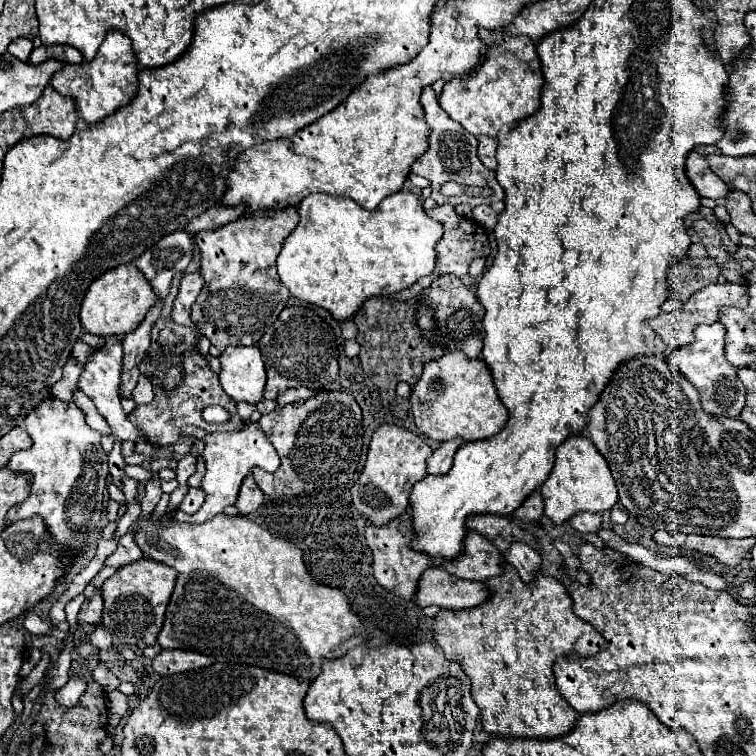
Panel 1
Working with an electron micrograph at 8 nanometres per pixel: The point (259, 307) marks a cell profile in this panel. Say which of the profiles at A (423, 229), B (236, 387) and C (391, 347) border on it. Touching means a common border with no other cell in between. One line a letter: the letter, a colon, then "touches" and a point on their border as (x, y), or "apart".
A: touches (279, 253)
B: touches (239, 345)
C: apart

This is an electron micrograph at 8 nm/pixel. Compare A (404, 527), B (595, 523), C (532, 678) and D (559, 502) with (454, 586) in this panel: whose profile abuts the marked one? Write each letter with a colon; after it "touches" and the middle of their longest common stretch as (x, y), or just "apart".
A: touches (419, 580)
B: apart
C: touches (474, 607)
D: apart

